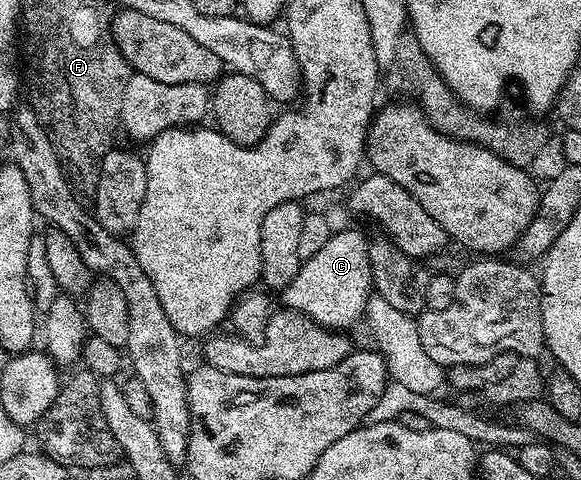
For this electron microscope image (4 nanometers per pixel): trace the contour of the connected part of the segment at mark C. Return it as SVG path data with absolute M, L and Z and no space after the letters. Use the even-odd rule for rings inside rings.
M358 230L335 231L331 238L327 240L325 246L314 254L313 258L303 261L300 265L298 274L290 286L283 289L282 296L291 311L302 312L310 317L316 324L324 328L333 330L348 330L352 324L360 322L363 317L365 306L368 305L368 299L372 295L374 288L372 282L372 267L369 258L370 242L367 235L364 236Z

